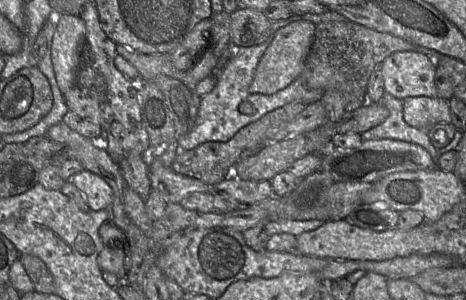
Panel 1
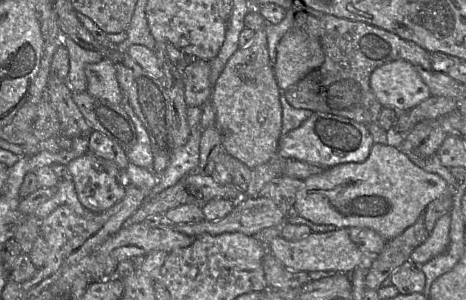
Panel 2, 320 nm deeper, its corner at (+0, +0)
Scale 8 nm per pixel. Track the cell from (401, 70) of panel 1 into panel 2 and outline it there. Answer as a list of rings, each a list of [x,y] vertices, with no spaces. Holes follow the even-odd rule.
[[[396,60],[377,67],[370,86],[383,106],[398,112],[408,111],[432,96],[415,67],[406,60]]]

